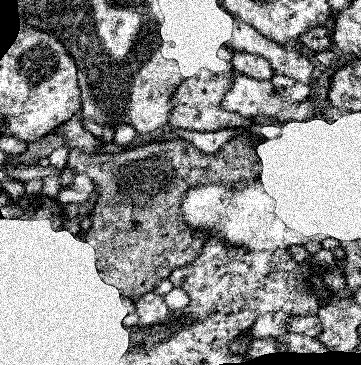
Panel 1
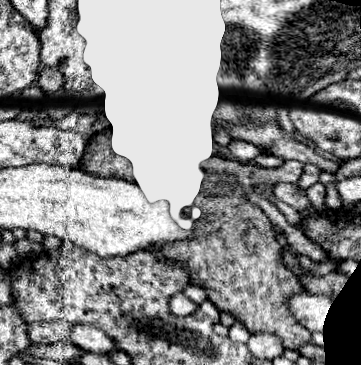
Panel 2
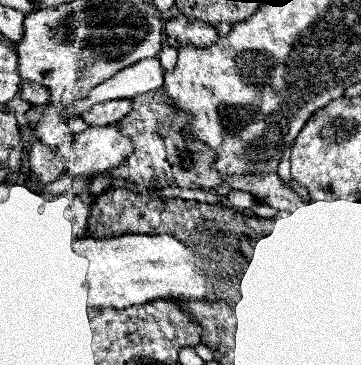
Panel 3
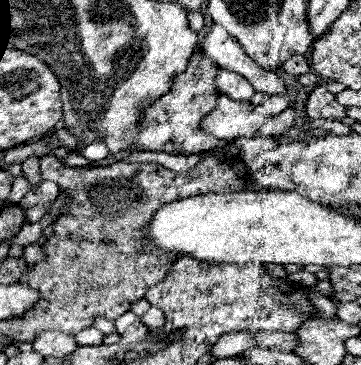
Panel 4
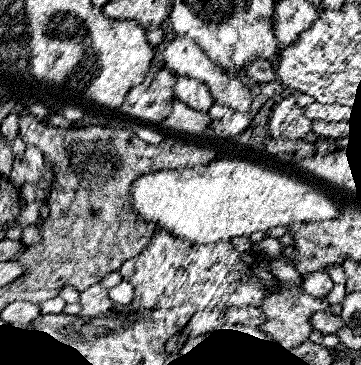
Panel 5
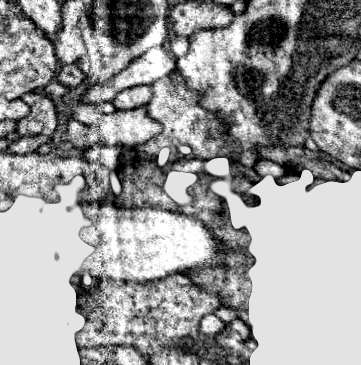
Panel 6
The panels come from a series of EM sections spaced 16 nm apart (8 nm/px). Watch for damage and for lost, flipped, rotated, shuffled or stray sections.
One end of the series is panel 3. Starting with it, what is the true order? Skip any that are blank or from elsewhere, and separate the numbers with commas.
3, 2, 6, 4, 5, 1

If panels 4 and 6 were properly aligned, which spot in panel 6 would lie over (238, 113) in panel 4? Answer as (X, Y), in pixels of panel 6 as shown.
(126, 120)

